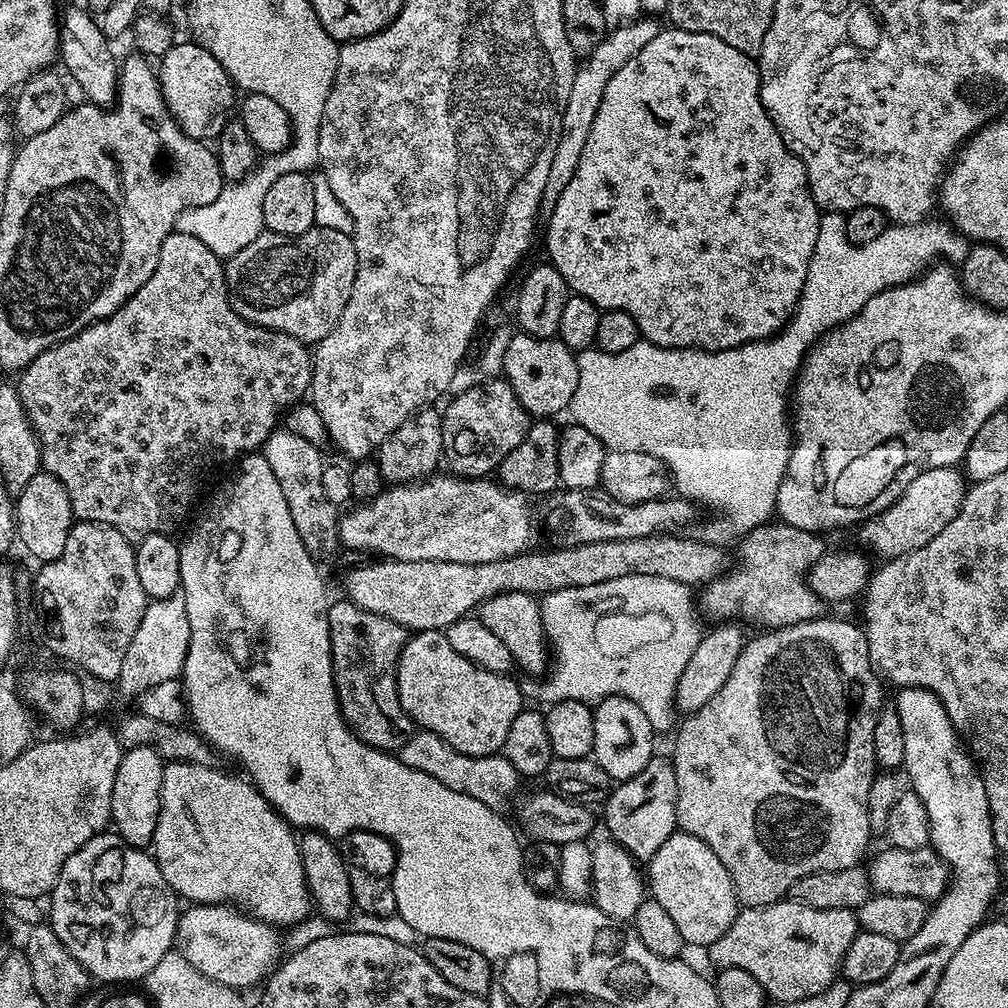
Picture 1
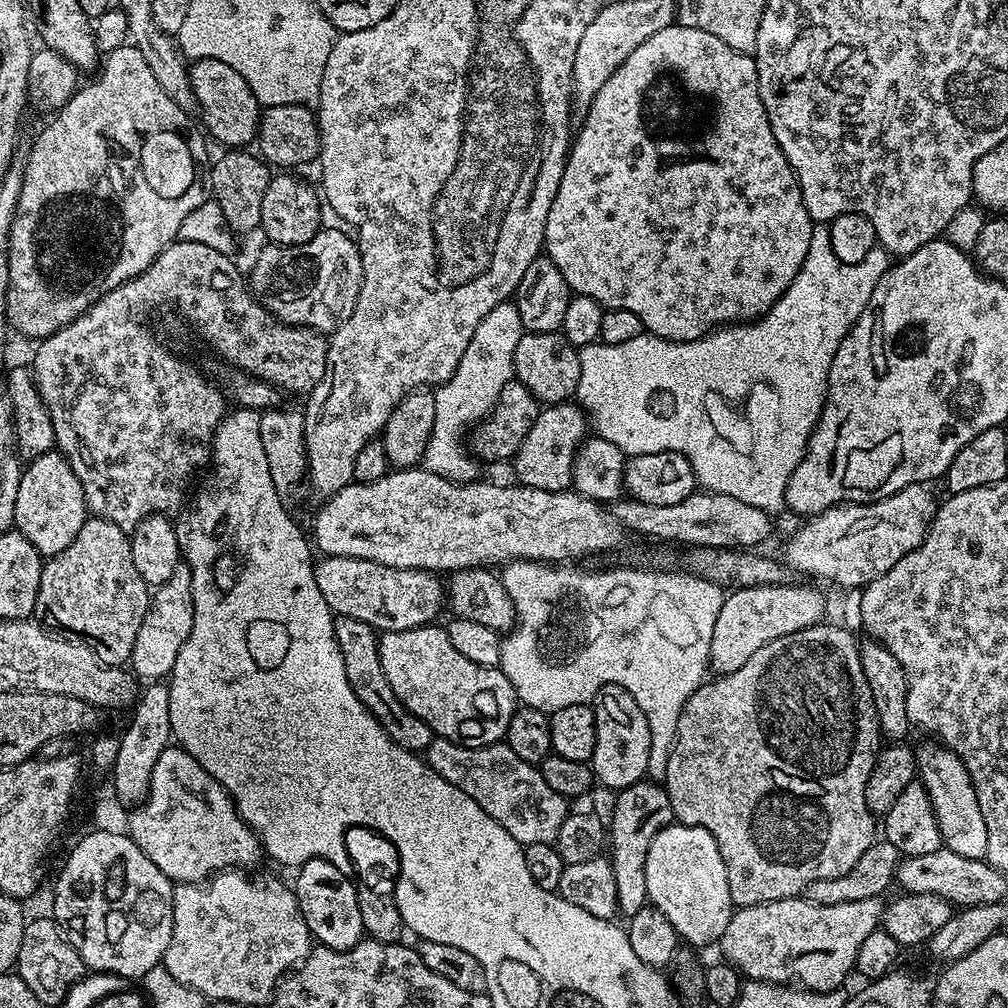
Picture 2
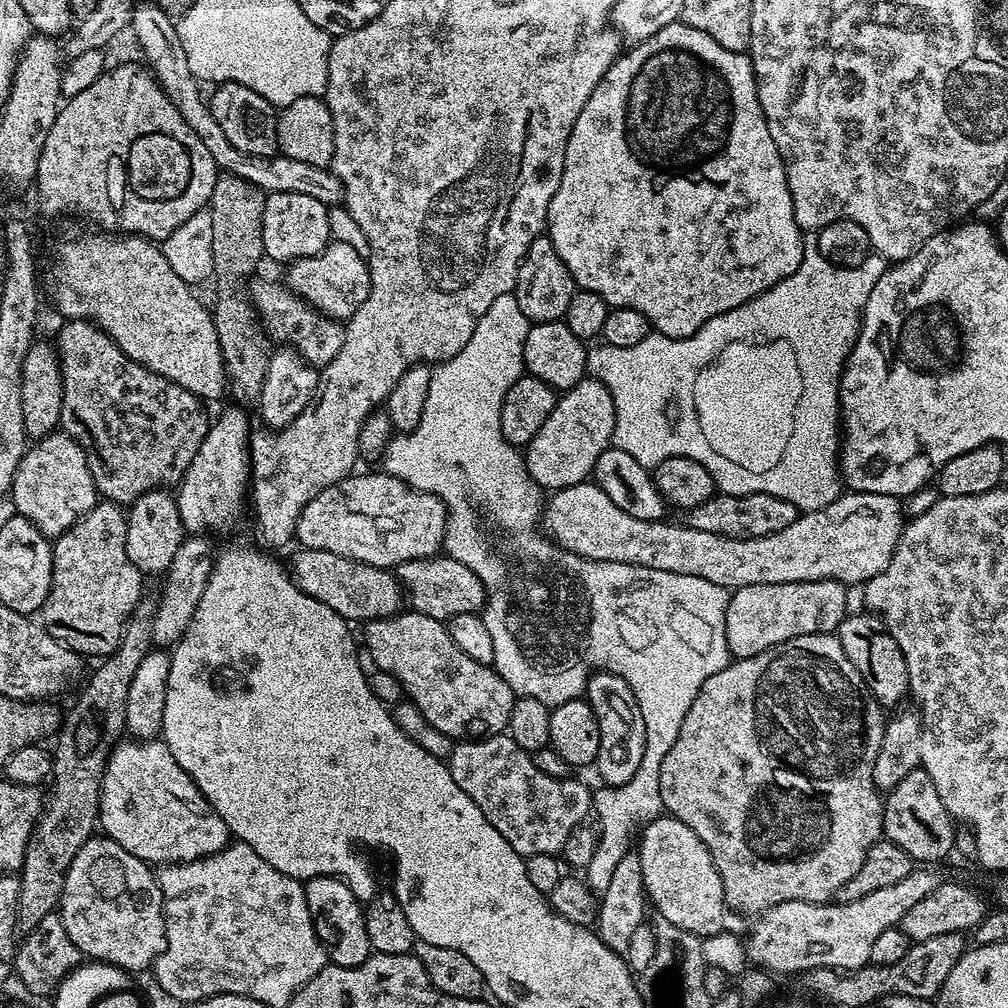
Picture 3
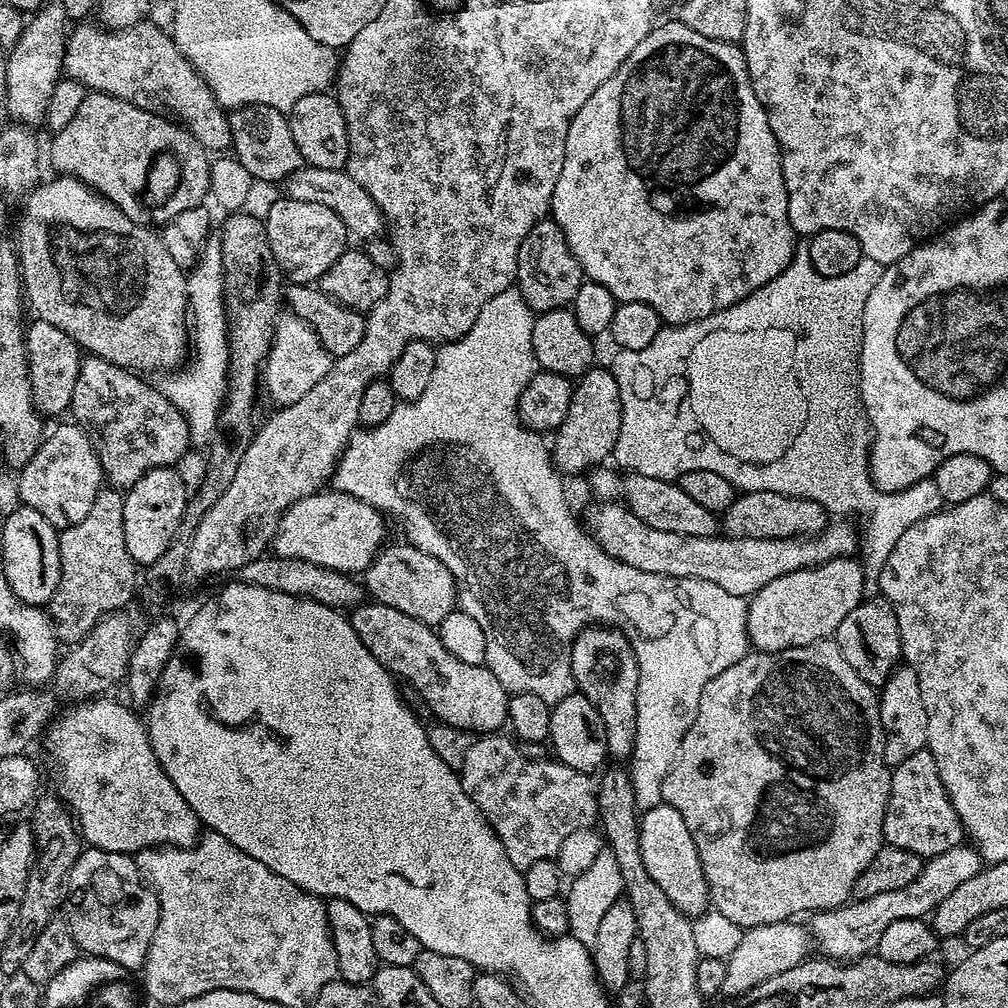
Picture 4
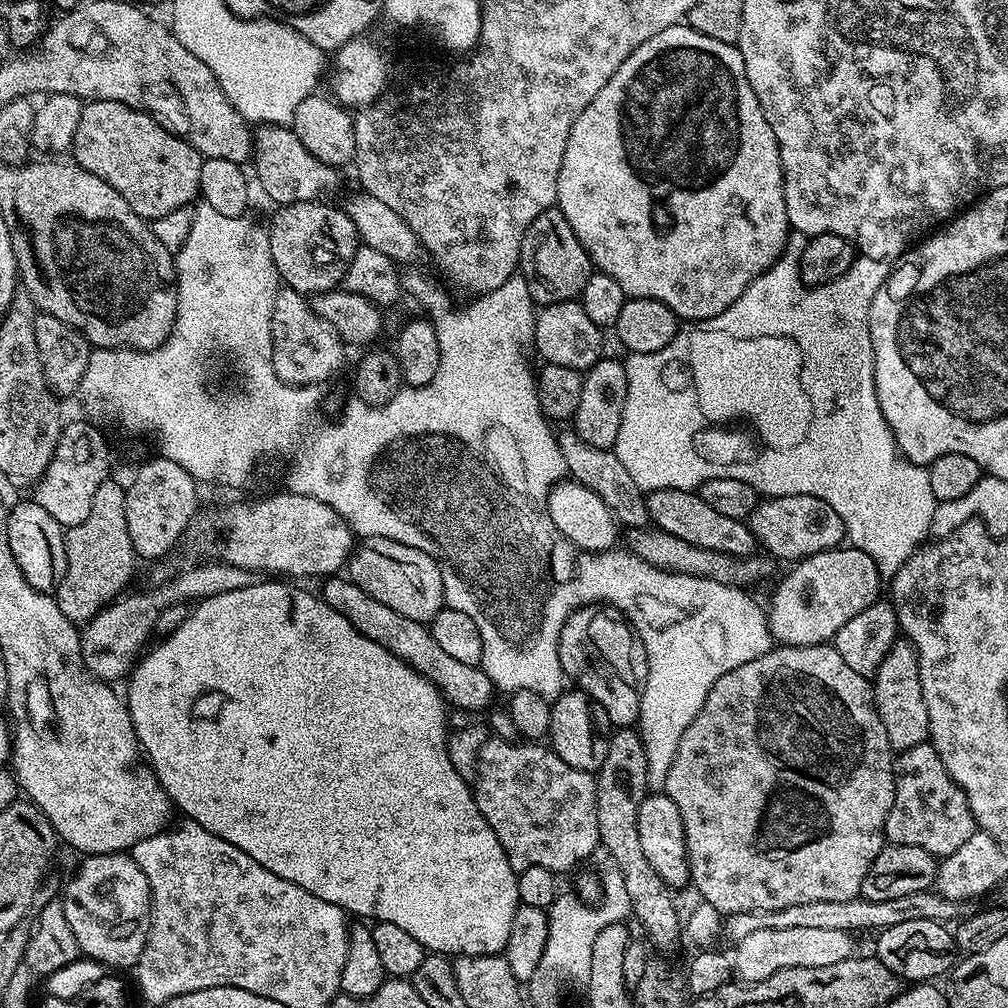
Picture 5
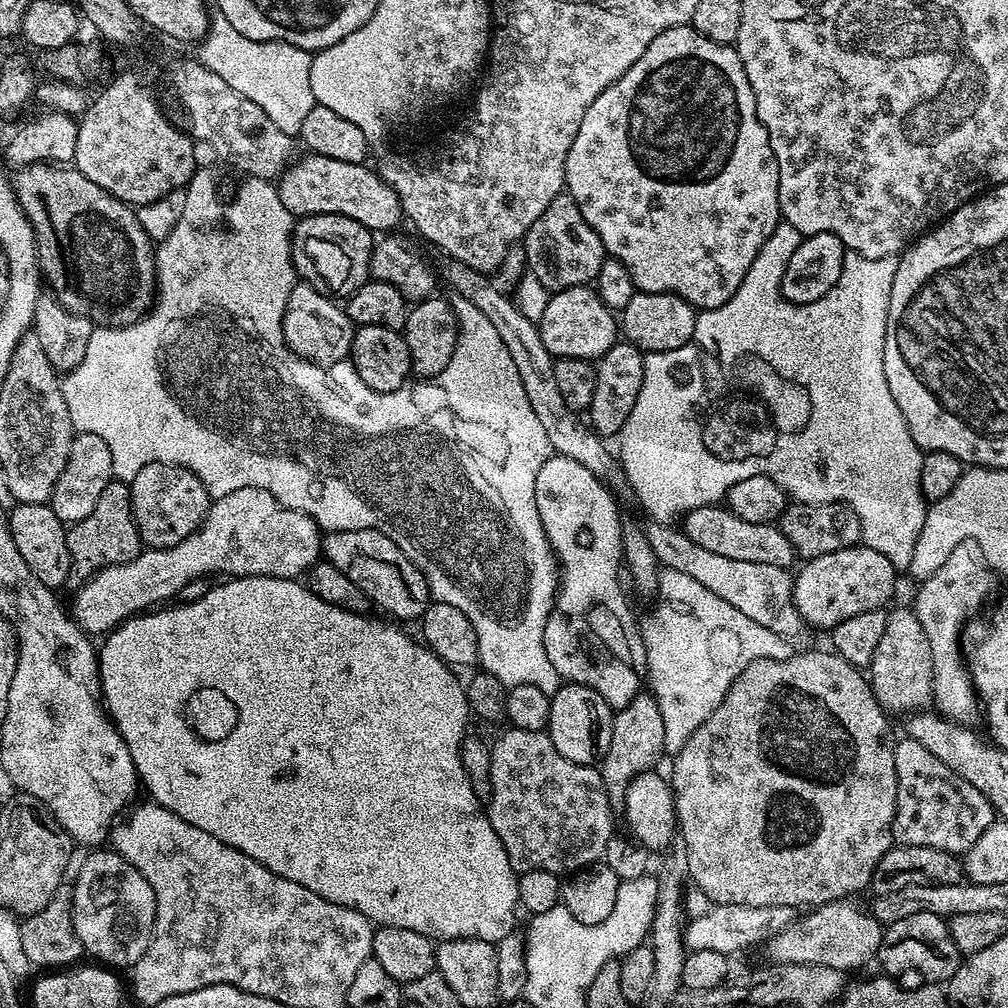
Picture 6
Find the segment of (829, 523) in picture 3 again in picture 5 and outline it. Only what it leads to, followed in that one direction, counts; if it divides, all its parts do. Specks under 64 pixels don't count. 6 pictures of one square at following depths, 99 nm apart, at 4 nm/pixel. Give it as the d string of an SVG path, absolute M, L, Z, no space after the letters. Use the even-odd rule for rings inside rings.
M655 526L647 528L629 527L627 533L627 551L631 552L633 556L650 562L650 566L660 568L664 572L681 572L691 576L709 576L710 579L717 580L723 584L749 586L748 584L754 583L755 580L762 579L771 570L773 564L771 559L765 558L760 554L748 554L743 559L740 559L726 552L702 550L698 546L690 546L690 542L682 542L682 538L663 532Z

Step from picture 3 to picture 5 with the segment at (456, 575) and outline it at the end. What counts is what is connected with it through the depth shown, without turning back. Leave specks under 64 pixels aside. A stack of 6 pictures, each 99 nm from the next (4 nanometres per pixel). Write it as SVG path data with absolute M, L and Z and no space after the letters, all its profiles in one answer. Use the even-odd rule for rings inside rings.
M365 536L355 545L354 554L348 557L347 579L358 585L370 598L398 610L398 614L428 626L445 607L442 570L436 560L414 546L394 542L381 536Z

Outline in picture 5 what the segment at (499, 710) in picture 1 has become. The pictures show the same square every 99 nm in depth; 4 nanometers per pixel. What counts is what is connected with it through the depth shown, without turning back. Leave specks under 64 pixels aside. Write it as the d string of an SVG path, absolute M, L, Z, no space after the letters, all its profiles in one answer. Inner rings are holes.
M333 574L323 584L322 598L331 608L345 616L350 626L354 626L354 630L366 634L366 638L378 642L378 646L390 650L398 659L405 660L418 674L425 676L453 709L465 708L468 712L483 713L493 703L491 700L494 685L483 667L466 666L466 662L450 658L450 654L446 654L438 647L438 642L434 642L431 631L425 625L398 614L398 610L390 610L390 606L382 606L382 602L370 598L366 590L362 590L343 575Z

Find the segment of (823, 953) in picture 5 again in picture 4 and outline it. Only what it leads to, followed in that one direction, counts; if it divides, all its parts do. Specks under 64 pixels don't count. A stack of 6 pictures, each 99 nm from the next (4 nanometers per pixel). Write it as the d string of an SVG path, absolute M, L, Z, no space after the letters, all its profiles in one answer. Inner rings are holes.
M783 920L777 924L766 926L754 926L745 931L742 942L734 949L724 961L726 966L726 982L722 982L722 993L725 997L735 998L746 994L754 986L766 982L774 970L793 968L803 964L809 959L808 944L810 948L810 932L800 922L789 922Z

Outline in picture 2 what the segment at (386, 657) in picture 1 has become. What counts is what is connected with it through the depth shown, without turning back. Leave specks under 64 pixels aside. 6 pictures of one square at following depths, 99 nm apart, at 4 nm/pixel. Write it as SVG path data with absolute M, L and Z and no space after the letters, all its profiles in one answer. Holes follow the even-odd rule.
M336 616L336 637L338 646L342 650L342 662L346 662L346 678L358 694L358 702L370 710L372 717L386 730L388 737L395 744L402 746L408 752L423 753L434 739L434 733L422 718L410 714L406 706L402 706L400 699L390 690L390 682L386 682L386 674L382 674L380 661L380 641L376 629L366 622L358 622L358 618Z

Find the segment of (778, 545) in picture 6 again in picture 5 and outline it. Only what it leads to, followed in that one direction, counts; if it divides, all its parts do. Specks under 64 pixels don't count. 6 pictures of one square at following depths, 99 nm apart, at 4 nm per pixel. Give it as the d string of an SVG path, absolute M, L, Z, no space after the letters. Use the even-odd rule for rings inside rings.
M663 488L647 493L645 501L648 517L655 527L682 538L682 542L690 542L690 546L729 554L752 554L757 551L756 539L745 521L726 518L726 514L718 514L718 510L714 510L714 506L709 506L707 502L702 502L702 498L695 491Z

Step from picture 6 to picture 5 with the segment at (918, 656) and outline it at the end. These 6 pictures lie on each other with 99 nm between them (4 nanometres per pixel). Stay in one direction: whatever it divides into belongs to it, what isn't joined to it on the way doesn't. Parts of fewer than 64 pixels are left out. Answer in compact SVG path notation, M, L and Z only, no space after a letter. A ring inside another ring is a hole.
M897 639L886 658L882 658L882 666L878 666L871 686L874 706L878 710L878 718L882 718L882 726L886 726L886 738L893 753L905 752L910 750L910 746L918 746L929 739L928 711L926 698L922 698L922 678L916 651L907 640Z

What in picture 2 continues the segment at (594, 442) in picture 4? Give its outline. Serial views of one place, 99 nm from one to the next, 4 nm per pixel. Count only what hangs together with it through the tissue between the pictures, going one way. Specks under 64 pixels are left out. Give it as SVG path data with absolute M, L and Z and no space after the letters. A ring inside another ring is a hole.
M565 402L541 407L534 426L530 426L530 434L522 438L522 446L518 446L516 451L514 465L516 464L517 478L515 479L523 487L534 490L569 491L572 488L575 454L584 443L589 428L590 421L579 403Z

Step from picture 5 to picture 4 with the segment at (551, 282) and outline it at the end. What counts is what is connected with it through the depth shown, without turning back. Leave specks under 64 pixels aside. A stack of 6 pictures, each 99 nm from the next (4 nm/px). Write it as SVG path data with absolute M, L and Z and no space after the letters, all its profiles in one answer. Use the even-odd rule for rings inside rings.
M551 218L538 221L530 230L530 234L526 234L518 250L515 283L515 287L519 288L522 298L531 306L533 313L568 308L585 279L578 258L574 258L566 242L566 234L562 234L556 221Z

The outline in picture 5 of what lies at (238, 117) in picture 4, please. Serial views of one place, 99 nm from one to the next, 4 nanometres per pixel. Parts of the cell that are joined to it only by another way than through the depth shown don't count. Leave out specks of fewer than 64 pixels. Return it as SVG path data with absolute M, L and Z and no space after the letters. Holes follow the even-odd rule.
M264 122L254 132L254 161L256 176L264 192L273 200L273 205L297 204L307 200L320 200L323 192L332 188L338 176L337 169L323 164L298 142L298 134L280 122Z

